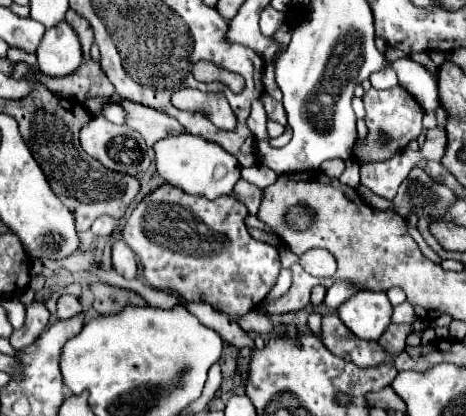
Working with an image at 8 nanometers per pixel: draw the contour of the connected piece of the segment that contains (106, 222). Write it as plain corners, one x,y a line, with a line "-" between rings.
101,215
101,217
95,219
95,223
91,225
91,231
93,231
97,237
107,237
107,235
113,233
115,225
117,225
117,221
115,221
113,217
109,217
109,215

